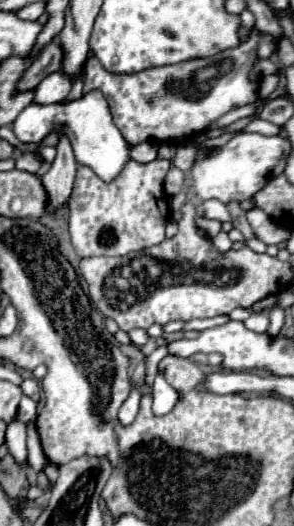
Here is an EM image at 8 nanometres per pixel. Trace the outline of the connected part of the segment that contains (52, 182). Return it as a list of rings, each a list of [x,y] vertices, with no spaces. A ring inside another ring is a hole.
[[[57,133],[57,135],[59,135],[59,143],[55,147],[57,149],[55,161],[51,163],[51,169],[41,177],[43,187],[49,195],[49,211],[55,211],[57,207],[61,207],[63,203],[69,201],[75,171],[79,167],[73,157],[73,149],[71,149],[71,143],[67,141],[67,137],[63,137],[63,133]]]

